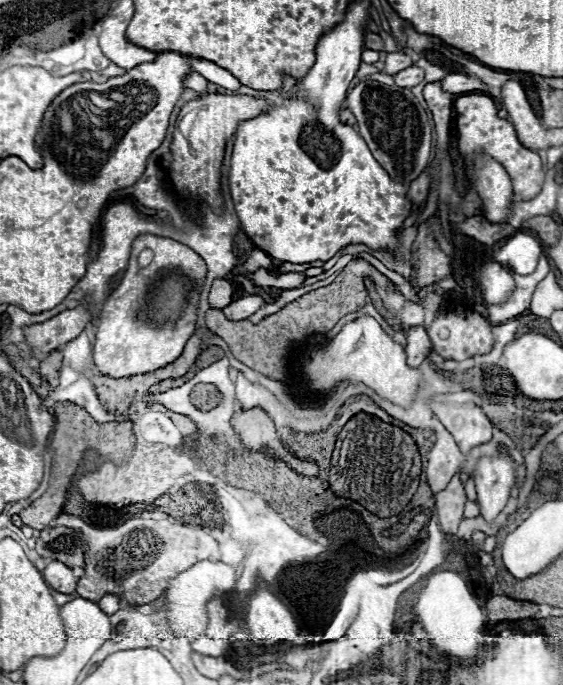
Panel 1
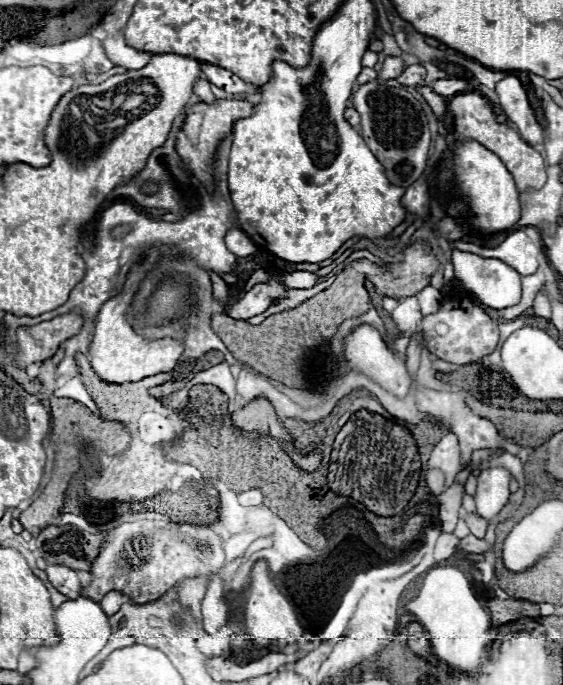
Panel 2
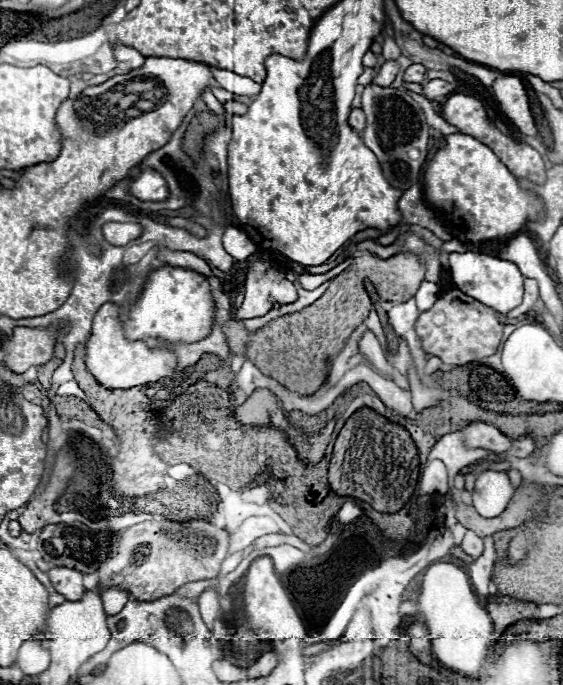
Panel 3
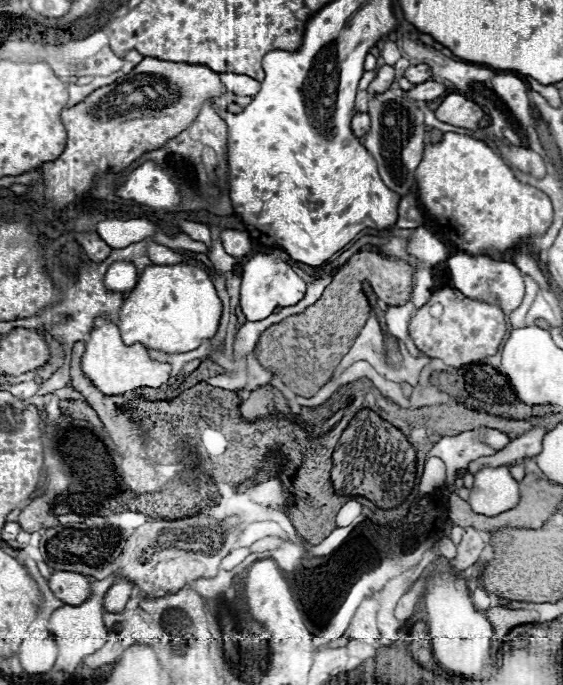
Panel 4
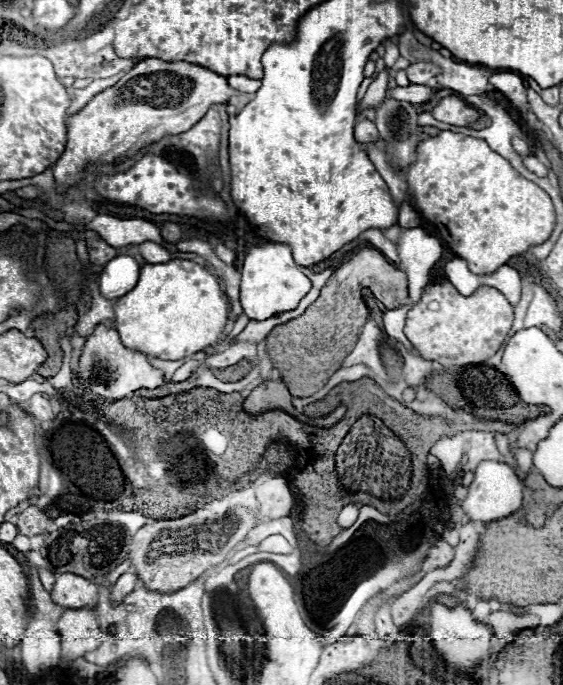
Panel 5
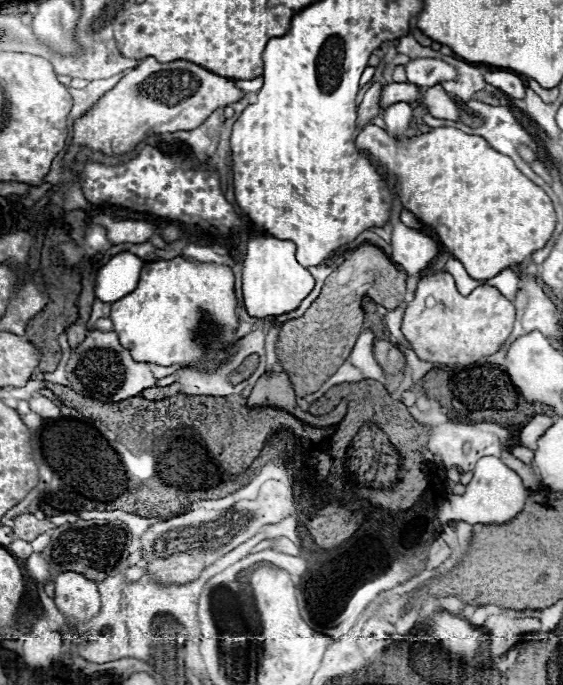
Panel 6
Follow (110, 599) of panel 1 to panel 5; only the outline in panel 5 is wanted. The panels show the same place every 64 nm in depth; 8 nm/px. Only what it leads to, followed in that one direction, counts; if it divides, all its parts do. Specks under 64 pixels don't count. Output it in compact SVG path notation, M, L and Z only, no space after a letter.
M128 570L128 572L124 572L118 580L116 580L116 584L114 584L114 592L112 592L112 600L114 602L120 602L128 592L132 592L134 590L134 586L136 586L136 582L138 582L138 574L134 572L134 570Z

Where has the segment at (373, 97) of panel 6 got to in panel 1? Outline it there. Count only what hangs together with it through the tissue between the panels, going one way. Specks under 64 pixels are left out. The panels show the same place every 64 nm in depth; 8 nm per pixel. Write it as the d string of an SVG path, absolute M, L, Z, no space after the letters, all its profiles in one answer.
M392 52L386 56L386 66L384 66L384 74L390 74L390 76L396 76L400 70L412 66L412 60L410 56L402 54L402 52Z

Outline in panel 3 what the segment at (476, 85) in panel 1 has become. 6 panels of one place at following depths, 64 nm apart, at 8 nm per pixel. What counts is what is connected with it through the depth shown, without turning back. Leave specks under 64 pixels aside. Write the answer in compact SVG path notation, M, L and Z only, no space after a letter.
M430 80L428 84L424 82L422 84L422 96L426 96L428 100L436 100L436 98L442 98L442 96L448 96L450 92L454 92L456 86L446 82L446 80Z

